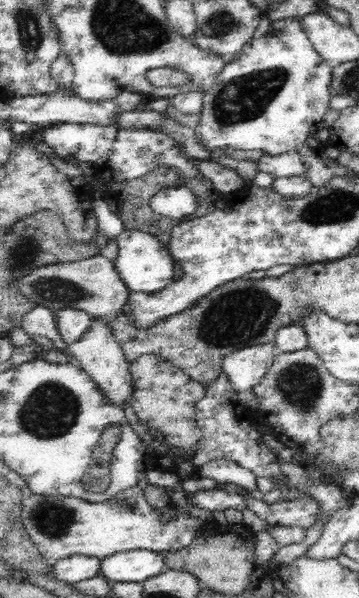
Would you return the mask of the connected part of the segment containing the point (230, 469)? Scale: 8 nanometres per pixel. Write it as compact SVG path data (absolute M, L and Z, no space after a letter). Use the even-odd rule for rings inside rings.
M226 459L209 460L198 468L198 476L201 478L213 478L224 487L234 487L246 492L257 488L257 476L242 468L237 462Z

